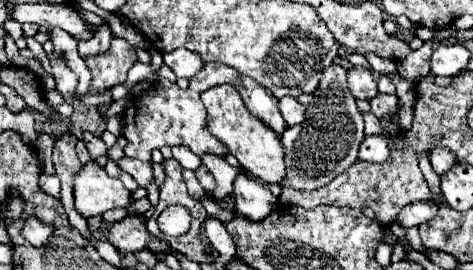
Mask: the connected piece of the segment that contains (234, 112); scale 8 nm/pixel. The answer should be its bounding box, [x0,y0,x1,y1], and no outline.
[201,85,285,183]

